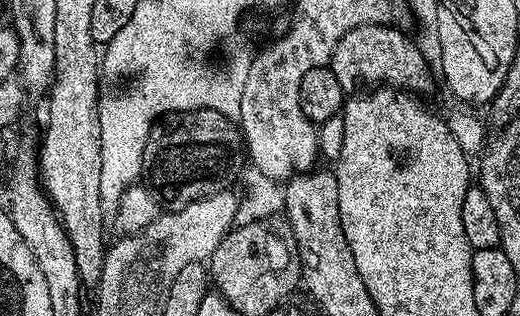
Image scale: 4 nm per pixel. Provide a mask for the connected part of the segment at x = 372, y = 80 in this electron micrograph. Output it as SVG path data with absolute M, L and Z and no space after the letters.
M363 24L342 34L338 46L332 51L330 67L345 94L355 93L361 87L360 83L380 86L387 82L392 86L403 86L413 94L421 94L432 84L427 62L392 24Z

